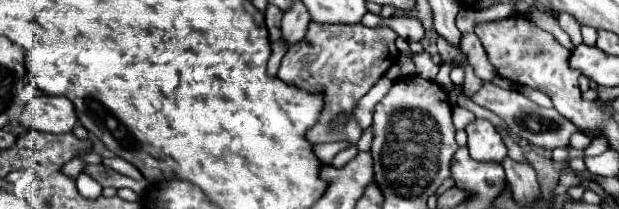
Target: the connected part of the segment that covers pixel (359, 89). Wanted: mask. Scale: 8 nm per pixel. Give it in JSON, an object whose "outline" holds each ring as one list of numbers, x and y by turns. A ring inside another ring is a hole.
{"outline":[[309,22,303,42,289,46,287,54,281,60,277,76,289,84,295,84,305,90,323,90,325,108,321,112,319,124,307,132,309,142,335,142,349,140,357,144,361,138,361,126,353,116,357,102,371,90,371,86,393,66,397,64,397,34,391,28,367,28,363,24,319,24],[335,120,343,120,341,126,333,126]]}

